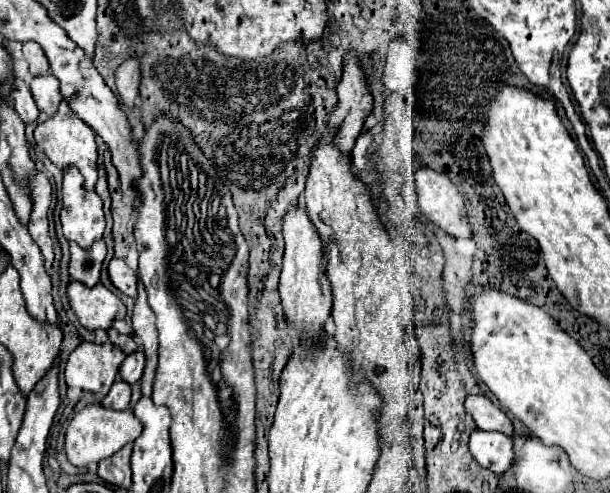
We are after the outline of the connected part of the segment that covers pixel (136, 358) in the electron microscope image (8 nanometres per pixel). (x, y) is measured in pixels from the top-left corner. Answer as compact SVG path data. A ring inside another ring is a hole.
M133 351L125 357L125 361L121 363L119 367L119 375L123 381L127 381L129 385L135 385L139 379L141 379L141 373L143 373L143 367L145 367L145 355L143 351Z

